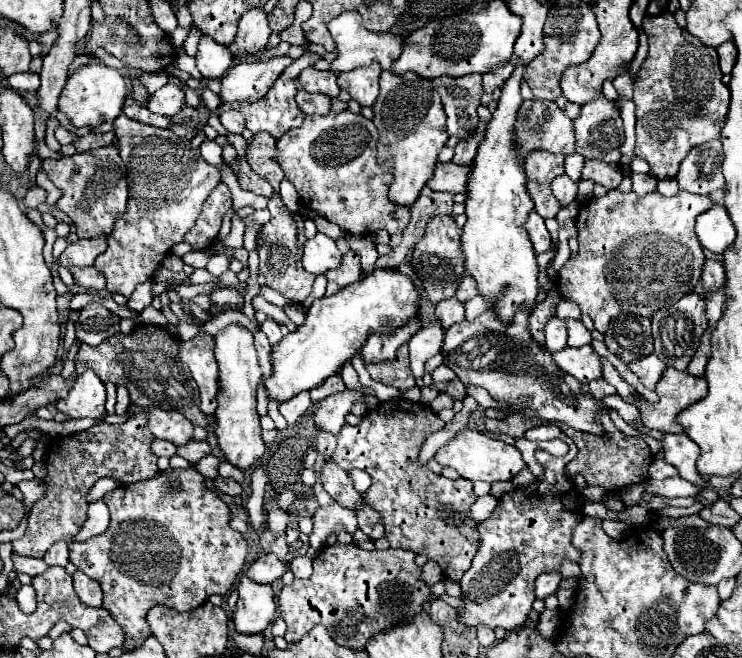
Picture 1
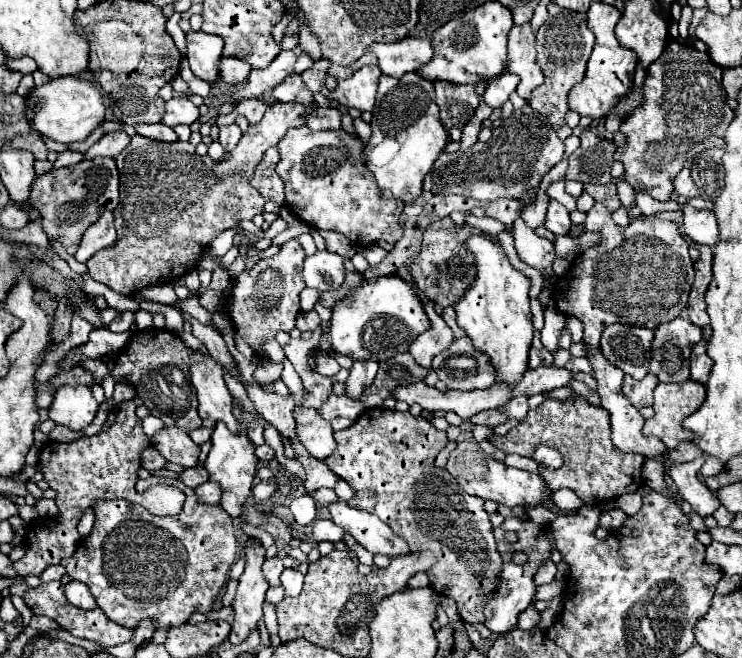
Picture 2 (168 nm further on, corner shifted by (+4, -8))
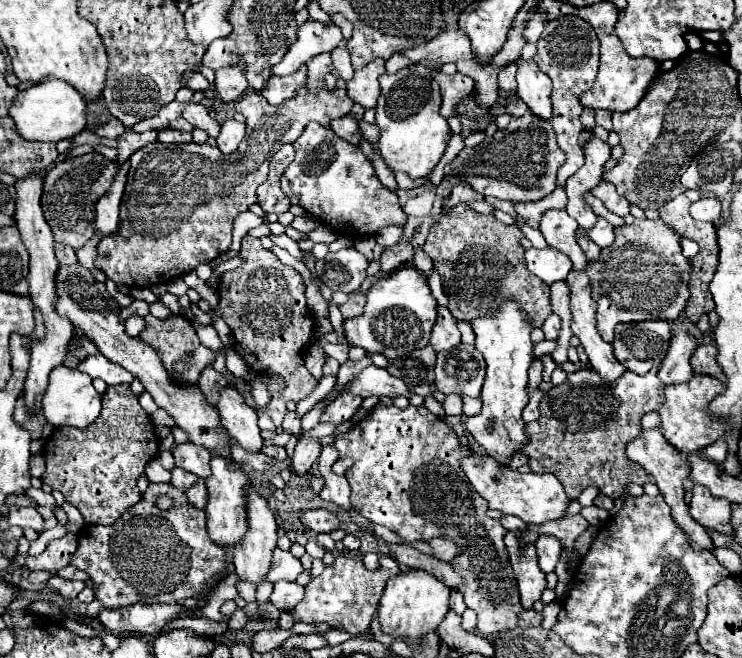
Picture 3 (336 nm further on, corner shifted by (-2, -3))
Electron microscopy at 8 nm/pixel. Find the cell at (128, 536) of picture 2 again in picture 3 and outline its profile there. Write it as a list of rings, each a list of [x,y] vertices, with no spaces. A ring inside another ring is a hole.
[[[152,482],[144,492],[142,500],[136,506],[128,508],[112,526],[84,526],[82,532],[78,534],[78,550],[72,556],[70,564],[84,570],[90,576],[90,580],[94,582],[92,590],[96,594],[96,600],[100,600],[104,608],[124,608],[146,600],[180,604],[186,598],[198,598],[208,584],[222,578],[220,574],[224,574],[228,568],[226,552],[228,552],[226,546],[216,546],[216,542],[208,538],[206,514],[204,510],[196,510],[188,502],[186,490],[180,490],[170,482],[162,484]],[[160,494],[174,496],[176,506],[168,512],[158,510],[154,506],[154,500]]]

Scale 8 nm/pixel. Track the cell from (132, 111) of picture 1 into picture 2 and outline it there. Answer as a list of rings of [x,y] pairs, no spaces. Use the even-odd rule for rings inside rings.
[[[158,123],[158,125],[138,125],[136,127],[136,133],[144,135],[144,137],[150,137],[150,139],[158,139],[158,141],[178,141],[178,135],[174,133],[174,129]]]

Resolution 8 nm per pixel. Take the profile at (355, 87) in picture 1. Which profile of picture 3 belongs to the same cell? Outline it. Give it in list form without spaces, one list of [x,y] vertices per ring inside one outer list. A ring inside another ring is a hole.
[[[376,58],[372,62],[368,62],[364,68],[354,72],[354,78],[348,80],[348,96],[362,104],[364,108],[374,108],[378,94],[380,94],[380,86],[378,86],[378,76],[384,74],[384,60]]]

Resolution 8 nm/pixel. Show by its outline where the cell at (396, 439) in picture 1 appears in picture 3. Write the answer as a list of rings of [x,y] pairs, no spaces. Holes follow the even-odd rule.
[[[376,404],[372,412],[358,424],[354,424],[346,434],[334,440],[334,448],[338,450],[340,458],[352,458],[354,464],[346,472],[346,480],[352,488],[350,502],[352,506],[372,522],[378,522],[392,532],[396,532],[406,542],[416,540],[432,540],[432,538],[448,538],[460,546],[460,554],[450,562],[452,568],[464,578],[464,586],[460,592],[468,608],[476,610],[478,614],[478,632],[484,636],[494,636],[510,628],[528,628],[540,626],[542,614],[534,610],[524,610],[520,606],[520,596],[516,590],[514,572],[510,568],[510,558],[504,546],[506,528],[500,520],[488,518],[488,502],[472,488],[466,474],[460,470],[460,458],[464,456],[462,446],[458,446],[456,432],[444,424],[438,416],[434,416],[428,408],[408,406],[404,410],[396,406]]]

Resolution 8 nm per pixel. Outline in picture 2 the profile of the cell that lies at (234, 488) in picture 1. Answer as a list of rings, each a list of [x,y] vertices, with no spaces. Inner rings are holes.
[[[206,481],[204,485],[196,487],[194,493],[196,493],[196,497],[198,497],[198,503],[204,503],[204,505],[218,505],[220,487],[218,487],[218,483],[214,483],[214,481]]]

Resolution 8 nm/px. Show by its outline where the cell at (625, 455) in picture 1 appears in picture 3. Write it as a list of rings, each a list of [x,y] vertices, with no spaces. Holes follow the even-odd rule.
[[[584,368],[580,372],[568,374],[568,380],[564,384],[552,388],[548,394],[544,394],[544,398],[540,402],[542,420],[526,424],[528,440],[520,448],[520,452],[528,456],[528,464],[530,464],[532,472],[552,472],[562,482],[570,500],[576,500],[578,494],[588,486],[596,486],[602,494],[616,500],[622,496],[624,486],[630,482],[640,484],[640,486],[654,482],[652,474],[648,474],[642,466],[636,466],[636,462],[630,462],[628,456],[624,454],[624,450],[626,450],[626,444],[638,436],[640,418],[646,412],[654,412],[664,404],[664,382],[660,382],[656,372],[658,372],[658,368],[652,368],[646,376],[638,376],[638,374],[626,370],[616,380],[616,386],[614,386],[614,382],[612,384],[604,382],[592,368]]]

